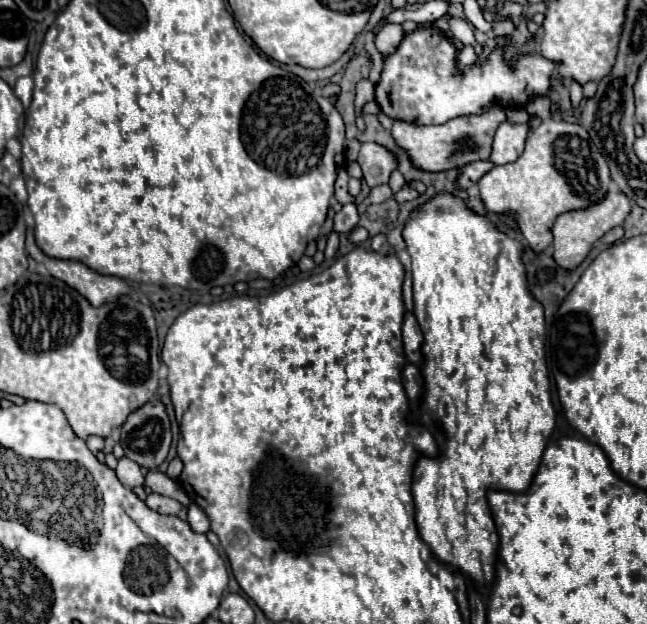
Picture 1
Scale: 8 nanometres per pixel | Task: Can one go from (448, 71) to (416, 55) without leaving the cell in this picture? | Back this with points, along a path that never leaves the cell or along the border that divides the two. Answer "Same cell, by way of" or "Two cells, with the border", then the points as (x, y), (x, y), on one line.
Same cell, by way of (435, 56)

